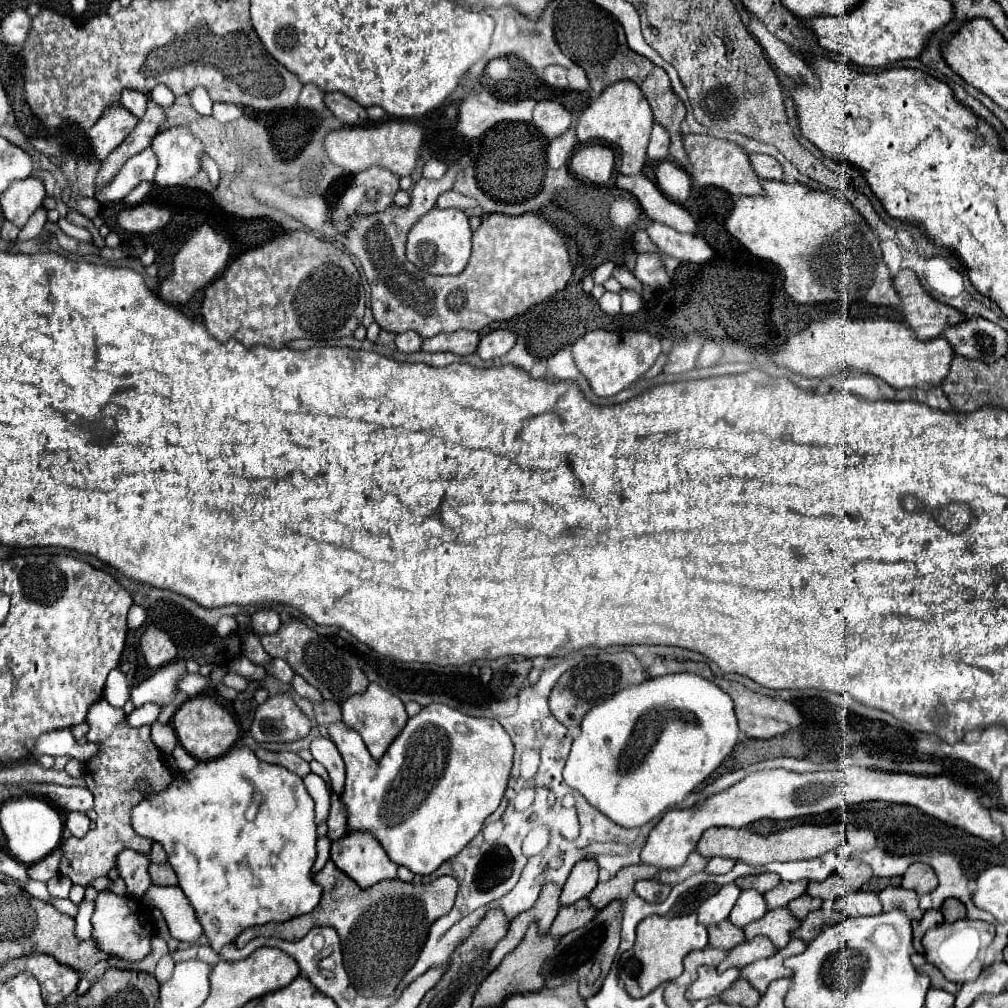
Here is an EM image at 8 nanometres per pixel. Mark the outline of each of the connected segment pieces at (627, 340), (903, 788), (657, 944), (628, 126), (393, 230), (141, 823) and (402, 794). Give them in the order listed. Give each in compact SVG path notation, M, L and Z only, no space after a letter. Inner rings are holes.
M593 330L573 344L573 360L579 372L587 378L595 396L615 396L641 378L659 358L661 342L647 332L607 332Z
M847 766L833 772L789 772L789 770L761 770L753 772L735 786L725 788L709 796L703 804L685 810L669 810L659 824L651 830L647 844L641 852L641 862L657 868L679 868L687 856L695 850L699 838L707 828L713 826L733 826L741 828L751 822L769 820L789 820L807 814L823 814L841 806L861 804L861 802L893 802L909 804L919 808L923 814L933 816L945 824L957 826L969 834L975 834L993 844L1003 842L1003 828L991 820L989 808L979 800L973 788L967 788L947 776L917 776L907 772L883 772L859 766Z
M697 914L685 916L649 916L639 922L637 926L637 940L635 946L621 954L619 960L619 978L623 980L629 996L641 998L653 992L657 986L671 982L681 976L683 972L683 958L691 950L707 948L709 936L707 928L699 924Z
M619 82L613 84L611 88L603 90L603 94L613 94L613 96L599 96L587 110L581 112L579 122L575 126L577 140L587 142L593 138L607 140L611 144L617 144L621 148L621 174L639 174L645 166L645 150L649 142L649 134L653 128L653 116L651 108L647 106L647 100L643 92L639 90L637 84L631 82Z
M463 158L459 164L451 164L441 180L421 178L411 190L411 204L407 208L393 204L375 216L355 216L347 236L333 228L333 210L321 196L295 196L261 182L251 186L251 194L257 202L281 210L303 222L307 228L341 242L359 258L371 286L371 310L375 322L383 330L393 334L413 330L421 338L431 338L441 332L451 334L457 330L477 332L491 322L511 320L513 316L523 314L530 307L551 298L567 286L573 268L569 262L565 236L551 226L539 210L525 212L521 216L489 214L481 222L479 230L473 232L473 254L469 266L459 276L431 276L413 266L405 258L407 232L415 222L419 222L419 216L427 214L435 206L439 194L451 190L459 170L463 170L467 162L469 158Z
M233 748L229 750L225 756L219 756L215 760L207 760L207 762L199 762L191 772L183 772L183 774L175 774L173 780L167 784L167 788L163 788L159 794L151 796L149 800L139 802L133 812L131 812L131 820L133 820L133 830L149 840L155 840L163 846L165 854L167 854L167 862L171 864L171 868L177 874L179 886L185 892L189 904L195 910L195 916L199 918L201 926L203 926L203 934L209 940L209 946L215 948L217 952L225 946L231 944L235 940L235 936L239 936L239 932L243 932L245 928L257 926L257 924L267 924L267 922L285 922L293 916L301 916L301 914L309 914L321 900L321 892L323 888L313 882L313 864L317 858L317 824L315 824L315 810L313 810L313 798L309 796L309 792L305 790L305 784L299 776L295 776L293 772L289 772L283 766L277 764L267 764L261 762L253 750L249 748Z
M433 702L417 716L409 718L407 726L381 760L371 758L359 732L345 722L335 722L327 726L327 730L347 768L347 780L341 794L343 804L349 810L347 830L367 830L375 834L389 858L397 866L409 868L413 874L431 874L443 862L457 856L479 834L483 822L499 808L507 790L513 766L513 742L497 720L473 718L445 704Z

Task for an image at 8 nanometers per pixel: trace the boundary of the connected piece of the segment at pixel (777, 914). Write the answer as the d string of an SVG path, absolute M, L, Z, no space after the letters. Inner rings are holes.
M787 908L769 910L761 920L745 926L745 938L753 940L755 936L767 936L775 948L785 948L791 940L791 930L799 928L799 924L801 922L795 920Z

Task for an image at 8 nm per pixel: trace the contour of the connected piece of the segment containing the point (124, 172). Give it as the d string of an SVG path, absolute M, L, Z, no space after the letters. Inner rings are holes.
M151 148L131 156L121 170L115 174L115 178L103 186L97 194L95 200L99 204L111 204L111 202L119 202L123 200L137 184L141 182L153 182L155 180L155 170L157 170L157 160L155 160L155 152L151 152Z

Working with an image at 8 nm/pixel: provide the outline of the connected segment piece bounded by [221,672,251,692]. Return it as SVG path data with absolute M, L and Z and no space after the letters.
M227 672L227 676L225 676L225 678L221 680L221 682L241 692L241 690L245 690L245 688L247 688L247 684L249 684L251 680L247 680L247 678L243 678L243 676L239 676L239 674L233 674L233 672Z

